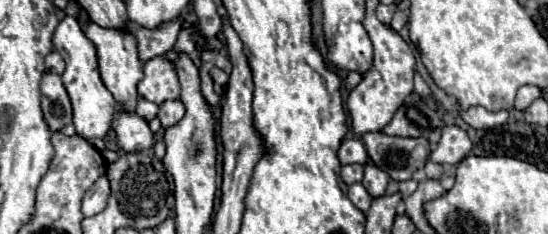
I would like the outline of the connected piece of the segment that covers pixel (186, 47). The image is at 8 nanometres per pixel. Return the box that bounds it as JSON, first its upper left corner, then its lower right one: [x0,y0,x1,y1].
[172,30,196,54]

